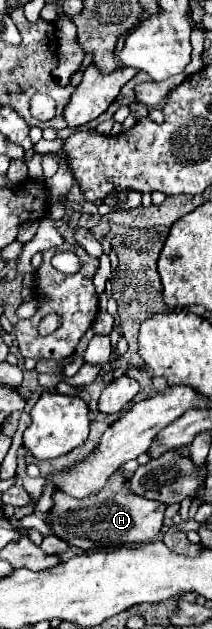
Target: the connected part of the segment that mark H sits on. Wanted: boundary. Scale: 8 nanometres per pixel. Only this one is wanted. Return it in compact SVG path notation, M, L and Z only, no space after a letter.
M117 470L107 484L97 492L89 494L81 500L55 490L53 506L47 514L47 524L53 534L65 540L71 546L81 550L105 548L105 546L119 546L131 542L149 542L155 540L163 526L163 512L165 504L157 504L155 500L145 500L127 488L127 476L123 470Z

